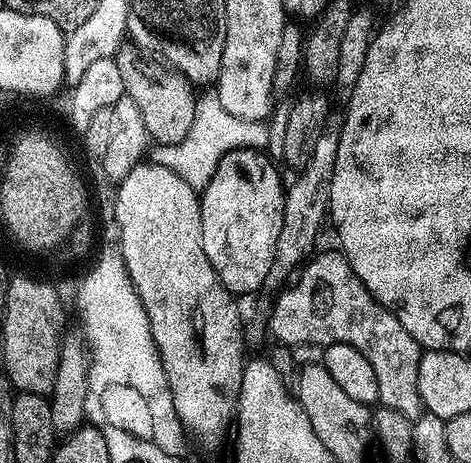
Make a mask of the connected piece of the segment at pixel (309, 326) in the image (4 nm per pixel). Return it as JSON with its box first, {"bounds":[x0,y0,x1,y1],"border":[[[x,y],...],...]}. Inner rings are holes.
{"bounds":[266,249,422,421],"border":[[[336,249],[320,253],[299,272],[300,280],[293,287],[285,286],[276,295],[281,294],[272,312],[266,315],[267,334],[272,334],[277,344],[354,345],[354,349],[370,361],[374,374],[378,376],[380,403],[390,409],[398,409],[398,413],[415,421],[422,414],[418,393],[418,361],[422,354],[420,343],[414,341],[414,337],[402,329],[402,321],[377,303],[366,285],[358,281],[346,256]]]}

